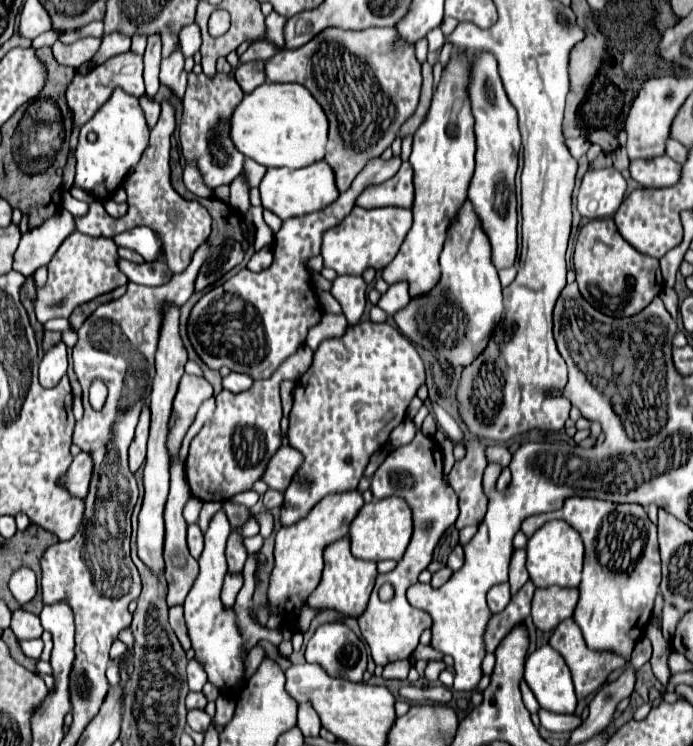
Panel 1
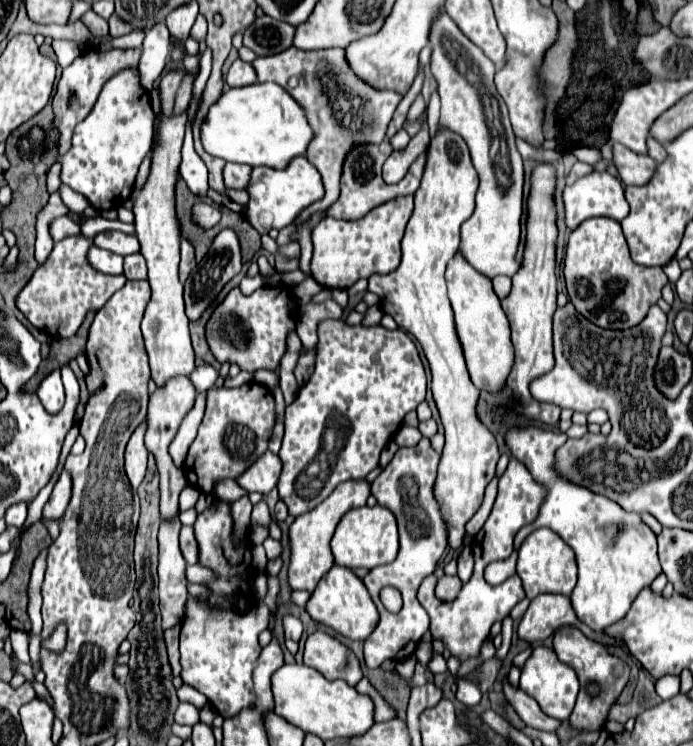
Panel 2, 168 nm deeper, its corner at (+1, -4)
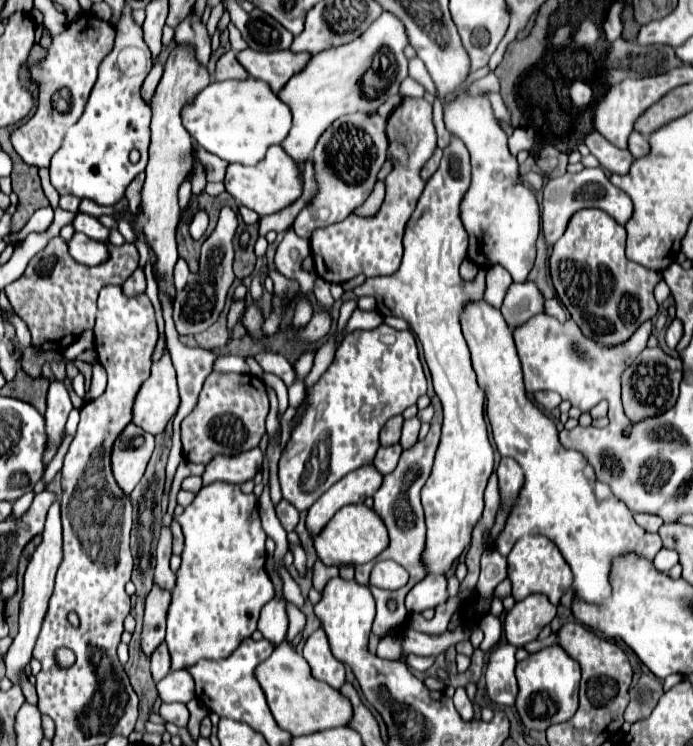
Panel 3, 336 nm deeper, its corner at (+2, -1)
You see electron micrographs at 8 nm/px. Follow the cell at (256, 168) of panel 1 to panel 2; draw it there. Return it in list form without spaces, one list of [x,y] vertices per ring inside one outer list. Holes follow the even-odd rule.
[[[226,164],[224,166],[224,184],[234,190],[246,190],[250,184],[252,168],[248,164]]]

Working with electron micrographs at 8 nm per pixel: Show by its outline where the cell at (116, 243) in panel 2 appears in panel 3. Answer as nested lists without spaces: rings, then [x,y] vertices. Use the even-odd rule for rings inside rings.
[[[81,211],[75,213],[73,229],[85,233],[87,237],[91,237],[95,241],[107,241],[107,237],[109,237],[109,231],[99,223],[99,219],[95,219],[95,217],[87,215],[87,213],[81,213]]]

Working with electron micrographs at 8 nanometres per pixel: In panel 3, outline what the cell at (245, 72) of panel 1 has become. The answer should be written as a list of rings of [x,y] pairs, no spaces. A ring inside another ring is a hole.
[[[227,51],[219,57],[215,65],[215,81],[227,81],[227,79],[245,79],[247,71],[241,69],[241,65],[235,59],[235,51]]]

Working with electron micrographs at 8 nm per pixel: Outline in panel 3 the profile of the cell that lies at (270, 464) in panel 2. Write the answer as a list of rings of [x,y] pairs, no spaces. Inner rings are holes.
[[[253,449],[249,453],[237,453],[237,457],[213,457],[209,465],[205,465],[203,473],[203,485],[209,485],[213,481],[225,481],[225,483],[243,483],[255,477],[263,463],[261,449]]]

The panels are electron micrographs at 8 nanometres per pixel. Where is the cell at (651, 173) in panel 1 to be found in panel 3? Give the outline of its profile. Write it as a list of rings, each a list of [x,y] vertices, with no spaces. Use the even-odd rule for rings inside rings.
[[[597,131],[585,137],[585,145],[589,147],[591,155],[597,157],[597,161],[607,173],[625,175],[633,163],[633,155],[627,149],[617,149],[615,145],[605,141],[605,137],[601,137]]]

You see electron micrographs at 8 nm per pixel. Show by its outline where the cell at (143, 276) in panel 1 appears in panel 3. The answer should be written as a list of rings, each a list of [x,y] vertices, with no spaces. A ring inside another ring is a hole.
[[[75,233],[67,241],[67,245],[69,245],[69,255],[77,263],[83,263],[83,265],[99,265],[109,257],[107,247],[103,243],[93,241],[93,239],[85,237],[83,233]]]

